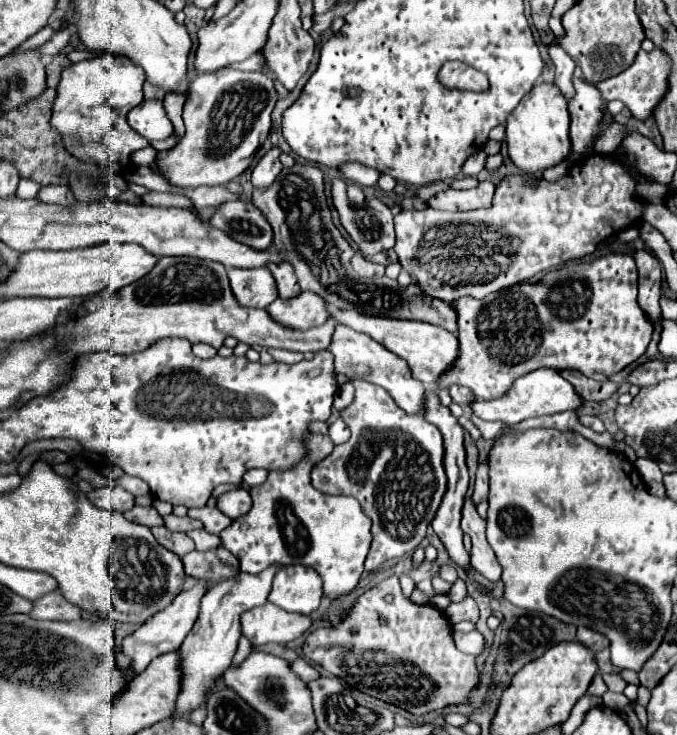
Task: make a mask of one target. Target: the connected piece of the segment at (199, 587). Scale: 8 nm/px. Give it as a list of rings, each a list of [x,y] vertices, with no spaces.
[[[198,581],[190,591],[184,591],[180,595],[176,595],[176,599],[168,605],[168,609],[152,615],[142,627],[138,627],[134,633],[130,633],[122,639],[122,653],[130,659],[130,673],[132,675],[142,673],[154,657],[172,653],[182,645],[184,637],[188,635],[188,631],[192,629],[192,625],[198,617],[200,597],[206,593],[206,585],[208,585],[208,581]]]

